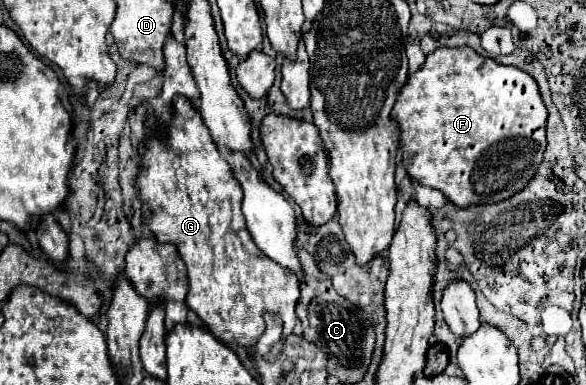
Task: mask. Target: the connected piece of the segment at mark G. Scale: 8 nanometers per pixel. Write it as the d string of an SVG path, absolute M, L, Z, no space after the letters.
M176 97L174 99L174 119L170 121L168 125L168 137L166 141L160 141L160 139L150 139L146 141L146 151L142 155L142 161L140 161L140 173L138 173L138 195L140 199L144 201L144 209L150 211L150 217L146 217L146 225L150 227L150 231L154 233L156 241L158 243L174 243L178 247L178 253L186 265L186 271L188 271L188 281L190 281L190 291L188 291L188 297L186 297L186 303L188 307L206 323L206 327L212 331L212 335L216 339L220 339L222 343L226 345L238 345L238 347L244 347L250 355L254 353L254 347L258 343L258 339L262 337L262 331L266 329L266 319L264 319L264 313L270 313L274 317L278 317L282 321L282 329L284 329L284 337L282 341L294 333L294 327L298 323L298 315L296 315L296 305L298 305L298 299L300 299L300 281L298 281L298 275L294 275L294 271L280 266L275 261L268 258L254 243L251 235L246 235L246 223L242 223L242 211L240 211L240 203L242 203L242 189L238 187L238 181L234 179L232 175L232 169L226 161L226 157L218 151L216 143L212 141L210 137L210 131L206 129L206 125L202 123L202 117L200 113L188 103L186 97Z

